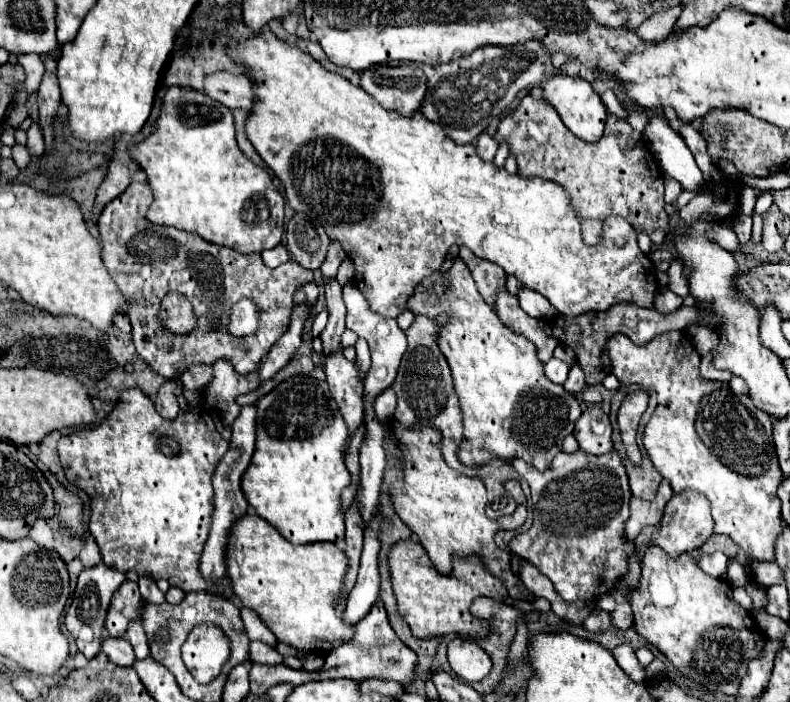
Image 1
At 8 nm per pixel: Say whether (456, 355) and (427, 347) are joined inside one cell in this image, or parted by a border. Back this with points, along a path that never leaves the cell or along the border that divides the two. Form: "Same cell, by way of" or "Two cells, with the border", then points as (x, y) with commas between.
Two cells, with the border (447, 324), (439, 331), (438, 344), (441, 351), (443, 351), (443, 355), (447, 358), (447, 363), (453, 376), (453, 383)

